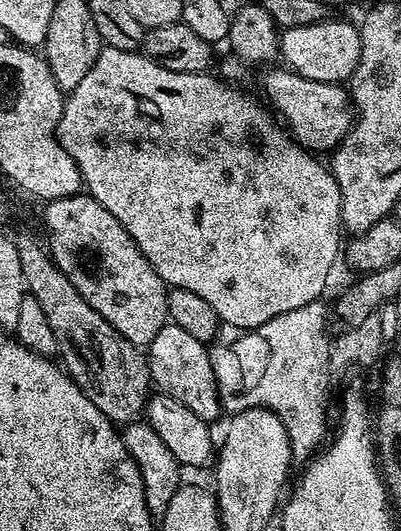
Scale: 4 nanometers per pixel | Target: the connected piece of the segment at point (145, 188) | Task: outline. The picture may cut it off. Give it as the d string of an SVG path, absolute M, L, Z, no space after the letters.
M103 47L96 62L92 62L92 70L84 74L80 86L65 97L58 123L58 145L70 155L72 162L76 162L85 191L96 198L96 202L100 202L100 206L104 206L104 210L108 210L108 214L112 214L112 218L124 226L124 230L128 230L132 242L136 242L144 258L148 258L156 274L160 274L171 289L191 291L197 297L204 298L223 325L242 328L238 330L259 328L280 314L288 314L288 310L308 306L308 302L319 299L326 288L326 279L334 268L334 259L337 256L339 259L344 244L340 186L336 186L336 178L330 173L329 167L323 161L321 164L318 161L321 159L315 153L303 148L279 123L275 113L255 96L217 80L214 74L180 74L176 70L164 70L164 66L149 60L141 51L125 52Z

